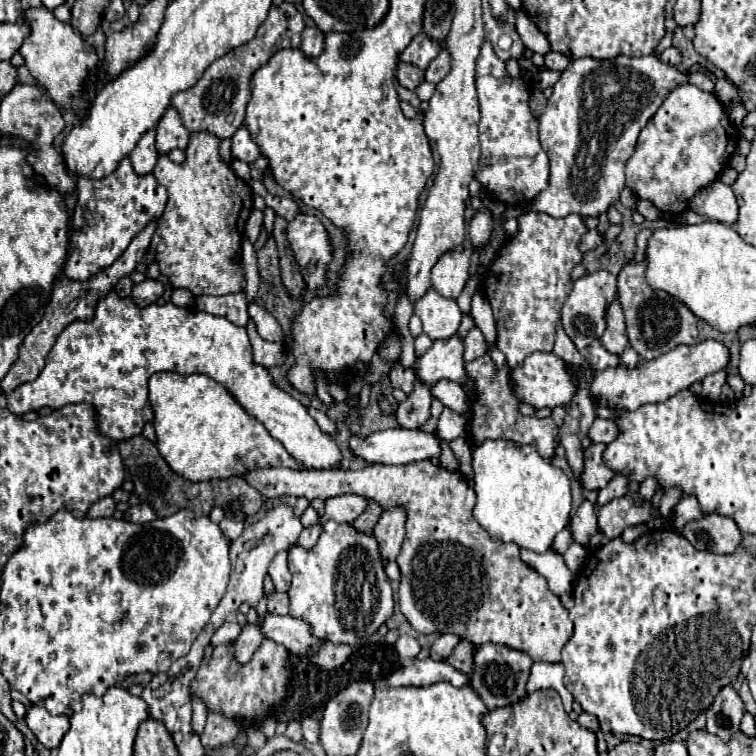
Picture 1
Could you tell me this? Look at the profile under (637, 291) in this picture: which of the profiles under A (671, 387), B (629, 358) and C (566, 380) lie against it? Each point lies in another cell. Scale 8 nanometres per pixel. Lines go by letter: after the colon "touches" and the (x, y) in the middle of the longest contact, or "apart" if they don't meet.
A: touches (671, 350)
B: touches (635, 352)
C: apart

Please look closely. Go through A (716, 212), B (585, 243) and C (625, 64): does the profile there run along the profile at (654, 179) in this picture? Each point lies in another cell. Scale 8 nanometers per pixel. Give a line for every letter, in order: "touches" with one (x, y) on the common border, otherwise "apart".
A: touches (697, 191)
B: apart
C: touches (645, 126)

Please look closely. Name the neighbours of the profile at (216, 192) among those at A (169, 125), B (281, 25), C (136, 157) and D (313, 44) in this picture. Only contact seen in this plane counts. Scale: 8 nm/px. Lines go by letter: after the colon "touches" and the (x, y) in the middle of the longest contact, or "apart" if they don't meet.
A: touches (187, 143)
B: touches (207, 132)
C: touches (155, 163)
D: apart

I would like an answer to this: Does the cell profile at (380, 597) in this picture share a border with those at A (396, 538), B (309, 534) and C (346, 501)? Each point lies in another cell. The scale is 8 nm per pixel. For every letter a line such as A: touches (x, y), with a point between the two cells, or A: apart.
A: touches (378, 547)
B: touches (315, 543)
C: touches (336, 521)

